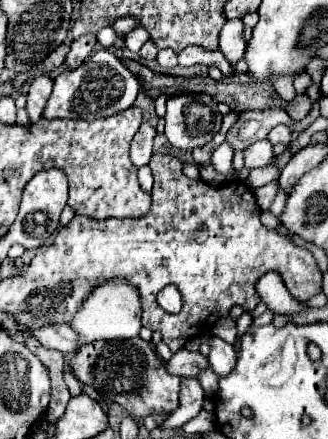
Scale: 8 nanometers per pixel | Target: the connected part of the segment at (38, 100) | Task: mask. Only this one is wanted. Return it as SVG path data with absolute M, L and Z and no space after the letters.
M47 74L36 77L32 84L30 84L26 102L26 111L28 116L30 116L30 122L38 122L42 118L52 89L53 79Z

